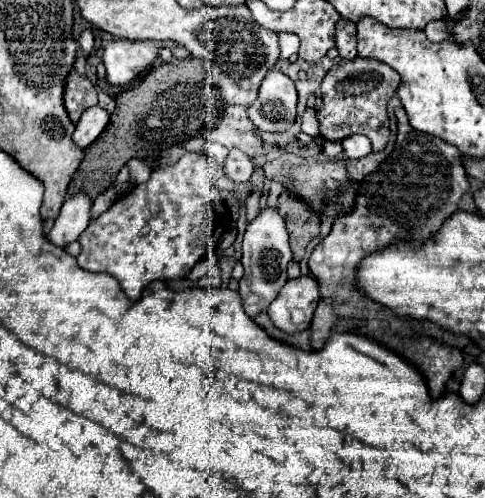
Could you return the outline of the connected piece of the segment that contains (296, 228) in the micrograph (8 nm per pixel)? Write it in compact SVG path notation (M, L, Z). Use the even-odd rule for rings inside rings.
M286 193L280 195L276 209L286 219L286 229L288 229L292 251L296 255L300 255L306 249L306 245L314 237L318 237L320 219L308 207L304 207L302 201L298 201L294 197L288 197Z

